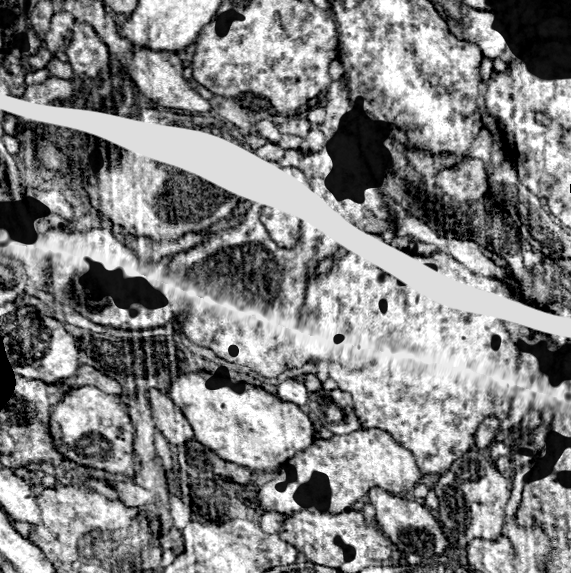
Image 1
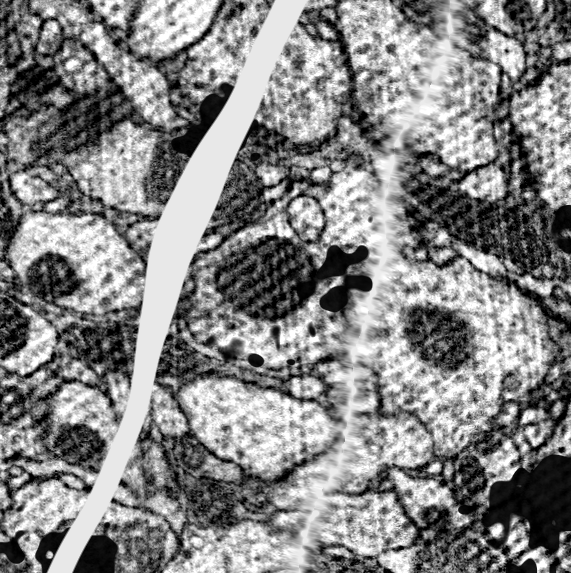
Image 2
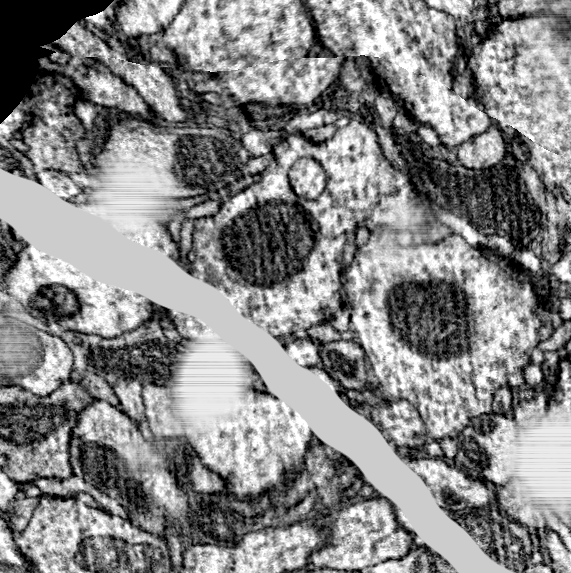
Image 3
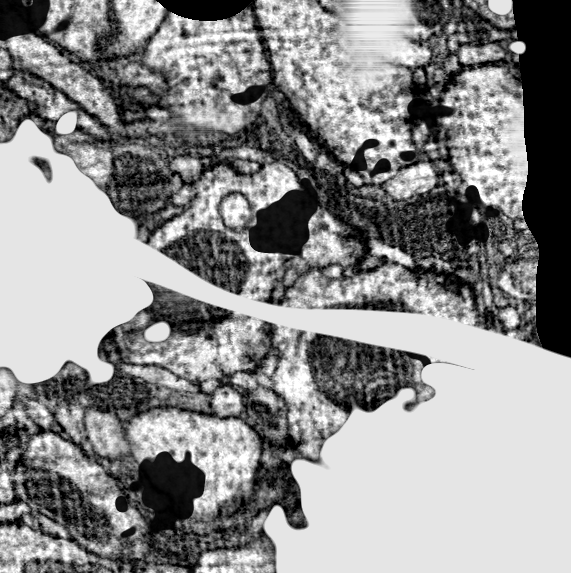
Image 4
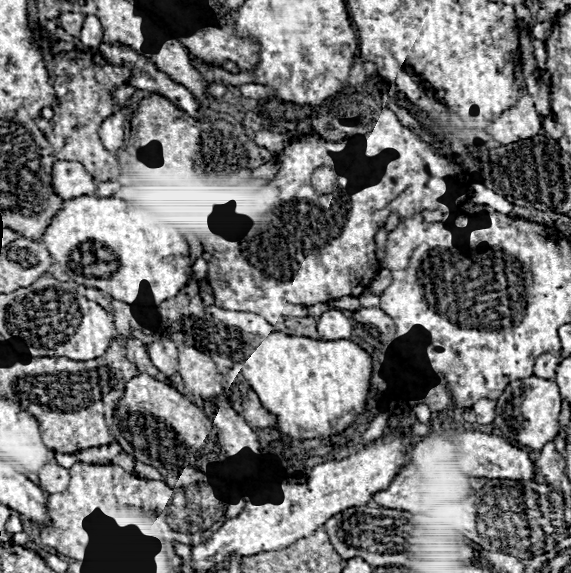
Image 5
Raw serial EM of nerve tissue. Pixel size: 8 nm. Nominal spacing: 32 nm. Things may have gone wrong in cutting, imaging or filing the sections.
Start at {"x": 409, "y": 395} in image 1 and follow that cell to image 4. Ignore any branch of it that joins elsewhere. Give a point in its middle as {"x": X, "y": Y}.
{"x": 369, "y": 383}

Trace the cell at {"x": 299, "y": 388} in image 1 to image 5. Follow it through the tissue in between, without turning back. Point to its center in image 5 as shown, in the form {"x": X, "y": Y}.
{"x": 334, "y": 325}

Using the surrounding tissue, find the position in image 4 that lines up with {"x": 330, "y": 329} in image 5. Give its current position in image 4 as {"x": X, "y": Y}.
{"x": 221, "y": 407}

